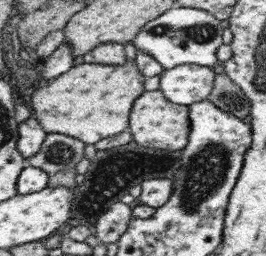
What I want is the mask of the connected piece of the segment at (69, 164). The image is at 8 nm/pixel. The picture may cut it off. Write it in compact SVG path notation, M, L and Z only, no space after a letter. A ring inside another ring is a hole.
M50 132L42 150L36 156L26 158L26 166L40 168L49 174L70 172L76 170L78 164L84 160L86 144L66 134Z

